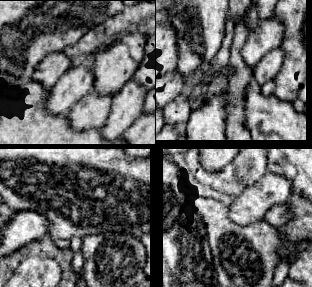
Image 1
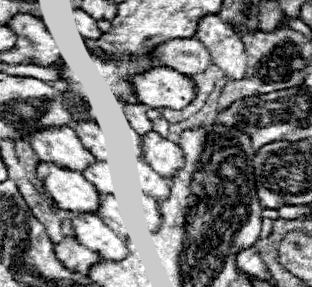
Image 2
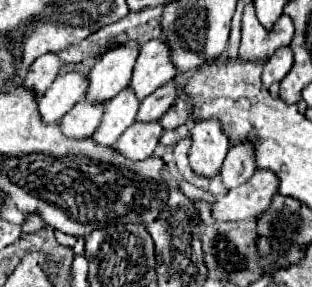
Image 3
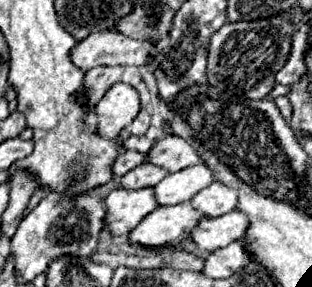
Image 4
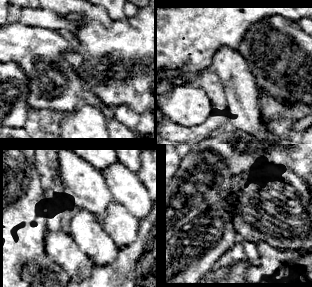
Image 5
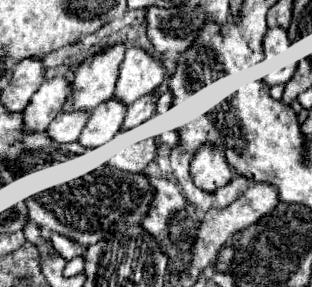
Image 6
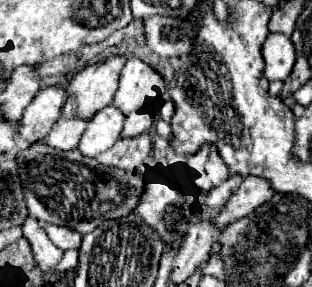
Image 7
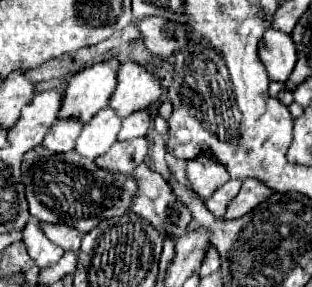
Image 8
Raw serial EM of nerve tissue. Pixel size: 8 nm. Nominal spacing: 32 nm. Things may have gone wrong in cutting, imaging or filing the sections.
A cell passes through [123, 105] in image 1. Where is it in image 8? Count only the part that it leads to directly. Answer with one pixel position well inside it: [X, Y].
[100, 135]

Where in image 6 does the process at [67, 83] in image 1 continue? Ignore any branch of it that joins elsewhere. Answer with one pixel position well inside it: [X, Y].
[47, 102]

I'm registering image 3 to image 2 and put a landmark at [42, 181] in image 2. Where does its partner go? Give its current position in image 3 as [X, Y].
[124, 41]

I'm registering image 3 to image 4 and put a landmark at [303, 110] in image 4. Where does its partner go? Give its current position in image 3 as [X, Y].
[45, 246]

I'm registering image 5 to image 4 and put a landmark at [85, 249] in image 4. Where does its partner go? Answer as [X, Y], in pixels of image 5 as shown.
[34, 95]

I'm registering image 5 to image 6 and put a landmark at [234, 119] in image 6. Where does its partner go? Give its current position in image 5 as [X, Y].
[143, 57]

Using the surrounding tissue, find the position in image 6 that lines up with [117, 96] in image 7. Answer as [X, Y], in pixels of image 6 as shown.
[115, 91]

